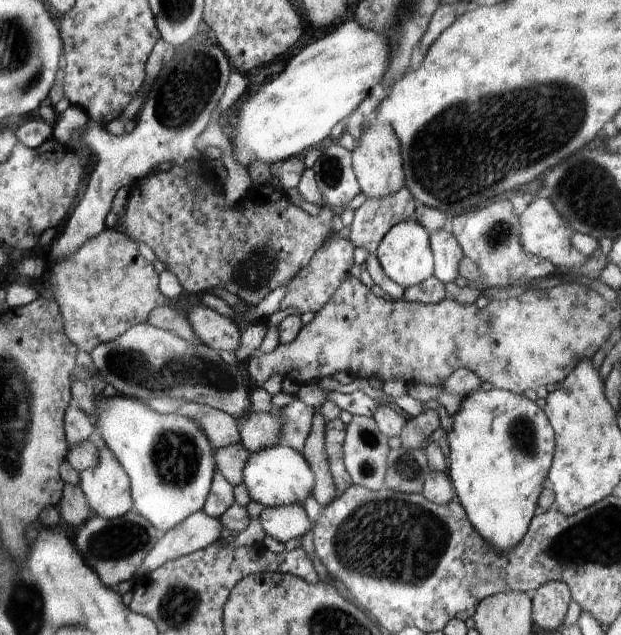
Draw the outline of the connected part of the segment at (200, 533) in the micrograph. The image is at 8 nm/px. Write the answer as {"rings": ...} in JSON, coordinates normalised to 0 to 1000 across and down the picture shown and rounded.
{"rings":[[[327,803],[314,806],[282,831],[258,839],[250,861],[219,894],[219,910],[250,899],[267,883],[337,863],[356,849],[357,833],[359,827],[351,817],[341,816]]]}

